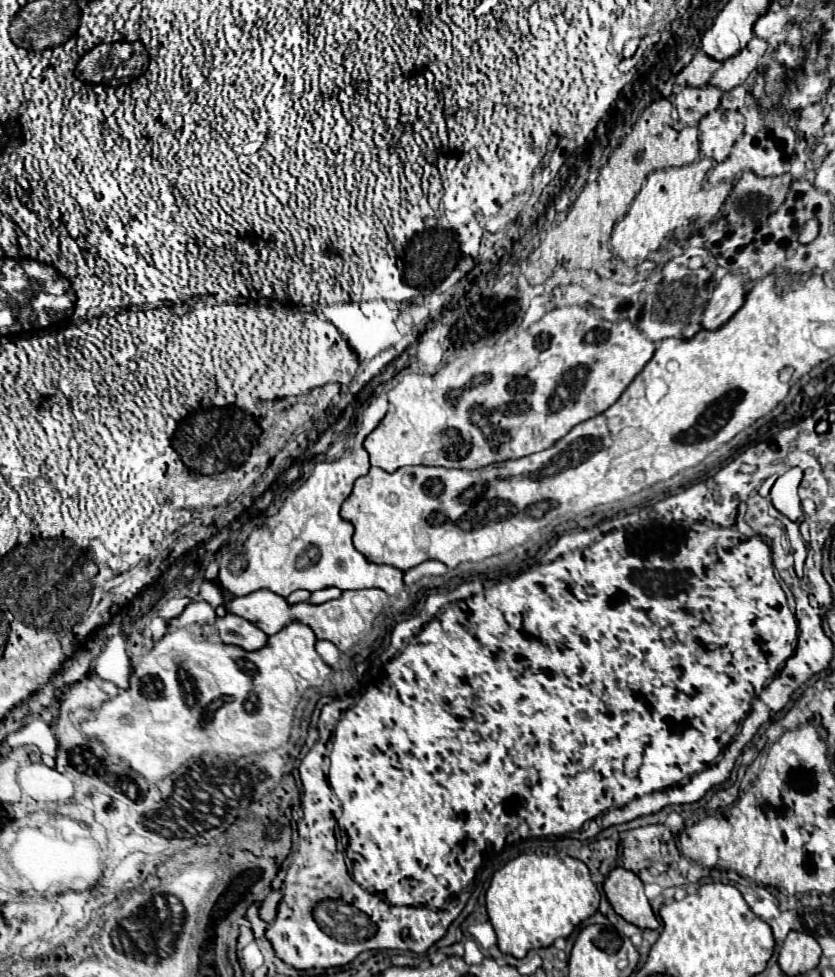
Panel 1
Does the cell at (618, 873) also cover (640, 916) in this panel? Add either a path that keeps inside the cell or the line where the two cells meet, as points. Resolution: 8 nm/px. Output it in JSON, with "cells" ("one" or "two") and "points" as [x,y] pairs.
{"cells":"one","points":[[626,903]]}

